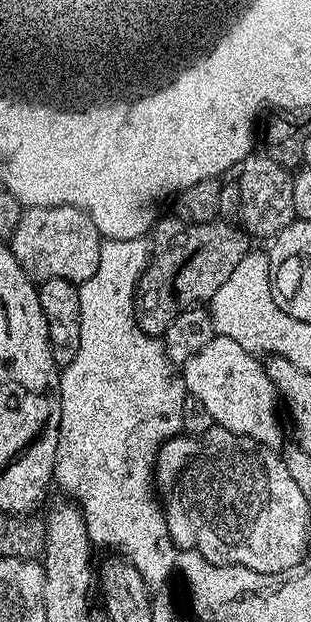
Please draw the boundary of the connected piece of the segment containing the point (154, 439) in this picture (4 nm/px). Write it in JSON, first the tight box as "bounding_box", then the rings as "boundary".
{"bounding_box":[54,237,183,592],"boundary":[[[146,237],[133,240],[107,240],[101,248],[101,260],[97,264],[97,272],[89,276],[79,286],[79,299],[81,300],[81,348],[77,348],[77,356],[73,356],[73,364],[62,367],[59,376],[61,388],[61,424],[59,427],[59,439],[57,440],[57,456],[55,457],[54,481],[64,490],[68,499],[74,500],[87,525],[87,532],[96,547],[108,546],[109,551],[122,556],[137,568],[144,577],[145,584],[152,591],[163,592],[168,589],[167,581],[177,566],[177,547],[171,540],[171,533],[167,527],[166,513],[157,501],[156,491],[153,489],[153,471],[155,460],[159,453],[159,447],[164,442],[176,437],[183,430],[183,400],[180,395],[182,381],[178,377],[171,378],[172,363],[167,360],[166,345],[156,335],[147,334],[139,327],[139,319],[135,316],[135,289],[139,283],[143,269],[151,259],[151,248]]]}

